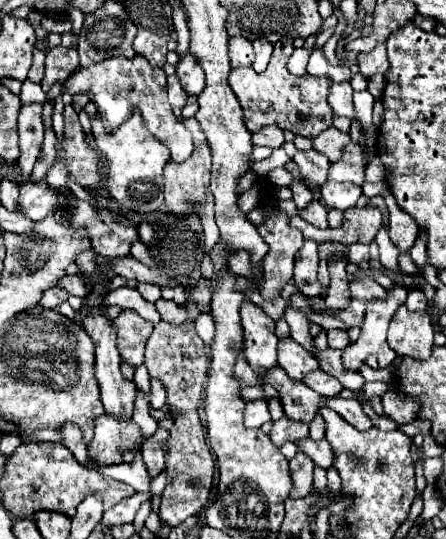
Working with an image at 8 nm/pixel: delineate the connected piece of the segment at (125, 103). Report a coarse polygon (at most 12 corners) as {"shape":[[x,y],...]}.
{"shape":[[117,57],[63,83],[89,93],[107,129],[137,107],[145,127],[189,159],[193,137],[167,101],[165,71]]}

